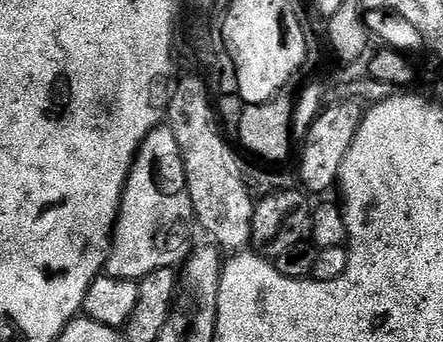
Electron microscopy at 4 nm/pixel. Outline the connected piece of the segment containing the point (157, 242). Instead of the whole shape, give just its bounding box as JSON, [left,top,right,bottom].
[106,123,193,282]

